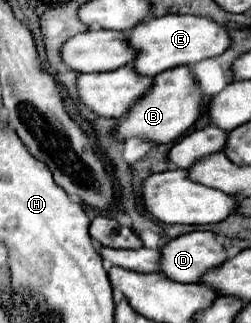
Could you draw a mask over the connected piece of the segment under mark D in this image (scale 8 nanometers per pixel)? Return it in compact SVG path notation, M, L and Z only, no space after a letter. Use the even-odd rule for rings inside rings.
M211 231L171 239L161 251L161 273L177 283L197 283L205 271L225 261L225 249Z

